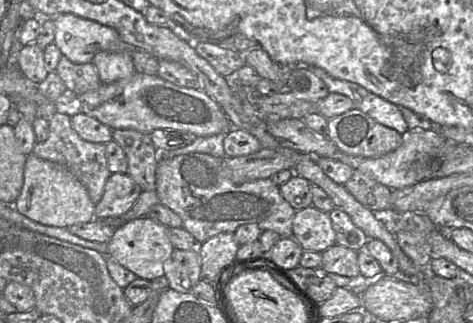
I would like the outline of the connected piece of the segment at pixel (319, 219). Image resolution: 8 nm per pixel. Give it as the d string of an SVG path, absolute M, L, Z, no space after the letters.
M313 205L295 210L292 233L294 240L304 251L323 253L336 244L329 213Z

